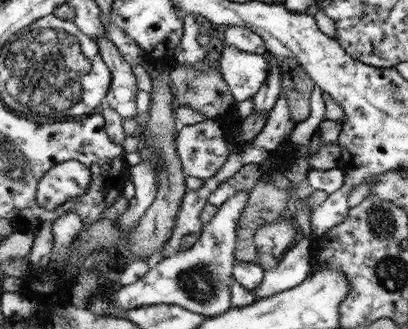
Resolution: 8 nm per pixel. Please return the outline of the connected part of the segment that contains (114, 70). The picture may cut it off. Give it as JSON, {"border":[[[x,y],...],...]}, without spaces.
{"border":[[[98,37],[95,41],[99,45],[103,58],[110,66],[112,80],[108,89],[104,105],[113,108],[120,114],[122,120],[136,120],[137,114],[136,94],[137,86],[131,64],[125,61],[118,47],[108,37]]]}

